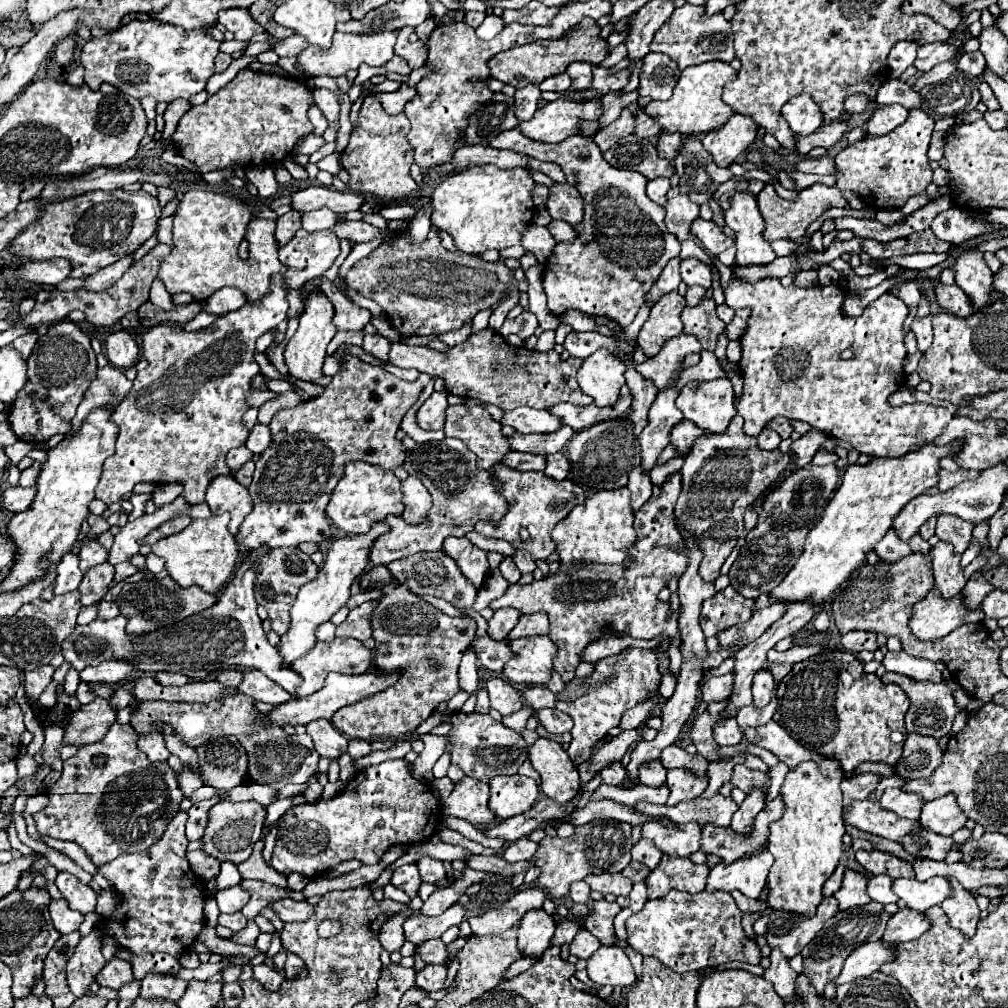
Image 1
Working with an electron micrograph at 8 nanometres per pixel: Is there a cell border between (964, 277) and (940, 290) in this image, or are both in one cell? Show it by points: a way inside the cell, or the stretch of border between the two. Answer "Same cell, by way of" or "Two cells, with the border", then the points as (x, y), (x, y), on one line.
Two cells, with the border (954, 283), (959, 288), (961, 288), (961, 290), (966, 294), (966, 297), (970, 300), (972, 309), (974, 310), (974, 314)

